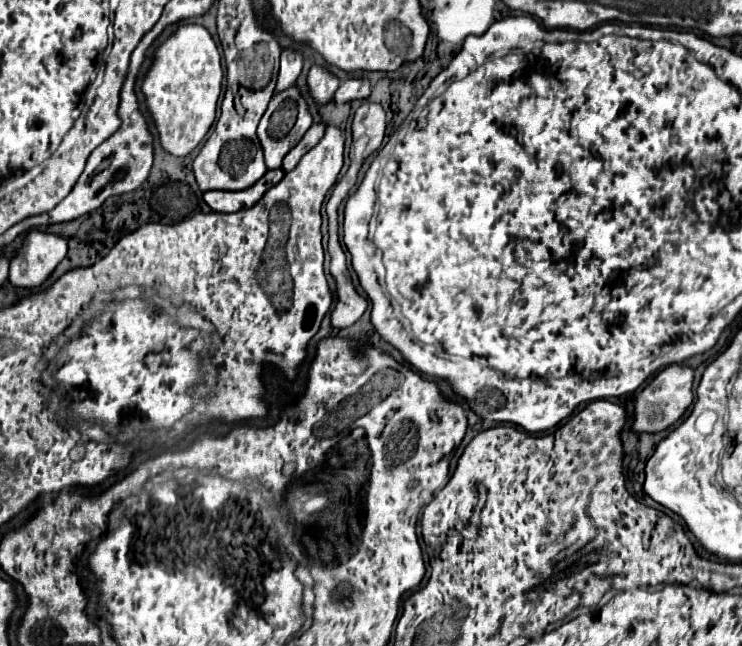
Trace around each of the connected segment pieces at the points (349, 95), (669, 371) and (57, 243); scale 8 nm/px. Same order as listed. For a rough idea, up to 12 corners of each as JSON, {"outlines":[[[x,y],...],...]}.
{"outlines":[[[349,78],[335,92],[337,102],[365,100],[367,78]],[[663,368],[637,396],[633,430],[659,432],[693,402],[693,370]],[[31,230],[9,280],[37,288],[67,254],[67,238]]]}

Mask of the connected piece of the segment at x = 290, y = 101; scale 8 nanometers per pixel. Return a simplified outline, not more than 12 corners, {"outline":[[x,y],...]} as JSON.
{"outline":[[297,84],[271,98],[257,136],[269,170],[313,124]]}

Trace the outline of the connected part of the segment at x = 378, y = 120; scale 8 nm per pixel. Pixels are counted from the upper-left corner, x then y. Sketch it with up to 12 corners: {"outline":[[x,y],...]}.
{"outline":[[363,102],[352,121],[351,164],[381,146],[385,110]]}

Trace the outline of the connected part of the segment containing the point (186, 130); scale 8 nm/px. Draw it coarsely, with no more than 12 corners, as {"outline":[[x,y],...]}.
{"outline":[[199,24],[155,52],[141,90],[161,146],[187,156],[209,132],[221,56]]}

